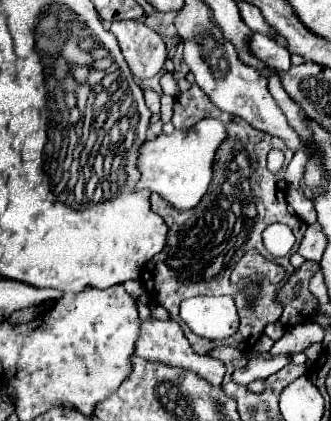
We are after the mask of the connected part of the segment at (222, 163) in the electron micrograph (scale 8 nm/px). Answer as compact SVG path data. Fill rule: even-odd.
M194 84L188 92L182 92L176 98L172 124L178 130L188 130L190 126L194 126L202 118L218 118L218 120L222 120L226 124L226 128L228 128L228 136L230 138L226 138L226 142L220 146L220 150L216 154L214 178L210 182L210 190L206 192L202 202L198 206L194 206L194 210L176 212L176 210L170 210L170 206L166 206L166 202L162 202L162 198L158 198L158 194L150 196L150 208L158 216L164 218L164 222L168 226L168 236L166 236L164 250L146 264L146 272L142 272L142 282L144 282L144 288L148 290L148 294L154 296L156 302L168 310L170 318L176 320L182 326L184 336L188 338L188 342L190 342L194 352L208 354L210 350L214 350L218 346L224 346L224 344L226 346L236 346L240 350L248 350L248 346L250 346L248 340L254 336L254 344L256 344L260 340L260 336L262 336L262 326L268 320L279 320L283 307L275 301L275 294L282 284L272 284L262 275L257 275L257 278L255 277L254 279L244 279L234 284L240 284L239 288L243 288L244 291L244 288L251 281L260 280L258 281L260 283L260 294L258 294L254 304L250 304L246 300L246 294L230 294L232 292L230 274L232 274L232 270L236 266L236 260L240 260L248 248L254 248L264 258L268 258L268 260L272 260L272 262L276 262L276 264L286 268L286 276L283 282L292 276L294 268L290 266L288 256L286 258L270 256L270 252L262 244L262 232L272 222L282 222L282 224L290 226L294 236L296 236L296 244L294 244L294 248L290 252L290 254L294 254L298 250L302 234L304 234L304 230L308 226L288 208L288 202L286 202L284 168L292 160L294 152L286 150L286 146L282 146L280 138L270 138L270 134L262 134L262 132L254 130L248 122L242 122L242 118L234 118L234 116L230 116L226 112L220 112L210 102L210 98ZM274 148L282 150L284 156L286 156L284 166L276 174L270 172L268 166L266 166L266 156ZM200 294L232 296L240 318L236 338L226 338L226 342L210 342L210 340L198 338L192 330L186 330L186 324L178 318L178 306L180 306L180 302L184 298L192 298L192 296L200 296Z

